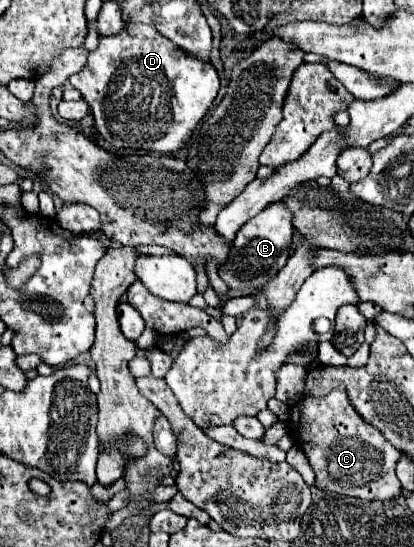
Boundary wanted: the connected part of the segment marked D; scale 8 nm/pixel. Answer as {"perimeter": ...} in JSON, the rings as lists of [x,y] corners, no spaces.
{"perimeter":[[[128,22],[114,36],[100,36],[98,48],[90,52],[88,64],[78,74],[70,76],[70,84],[88,102],[96,120],[96,130],[106,142],[114,148],[144,148],[156,154],[174,154],[184,148],[220,90],[220,78],[212,64],[182,54],[174,42],[158,34],[154,24],[134,22]]]}

